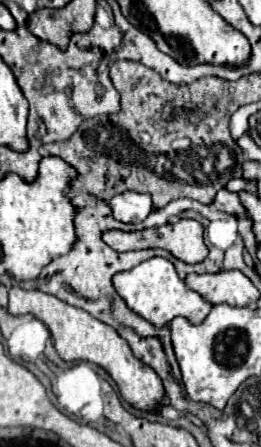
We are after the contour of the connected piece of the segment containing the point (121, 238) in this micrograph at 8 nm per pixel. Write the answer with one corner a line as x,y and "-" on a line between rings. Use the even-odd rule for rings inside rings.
178,219
174,223
166,223
162,227
150,227
142,231
118,231
108,229
102,233
104,243
108,243
116,251
132,251
132,249
148,249
148,247
160,247
170,251
176,259
184,263
200,263
208,257
208,247
204,243
204,227
196,219

